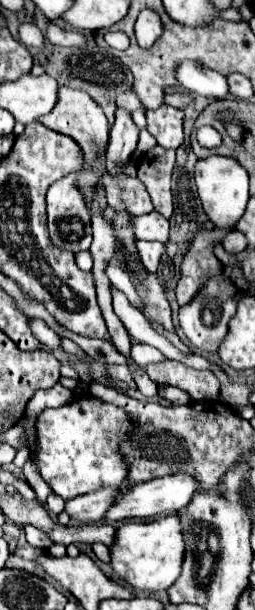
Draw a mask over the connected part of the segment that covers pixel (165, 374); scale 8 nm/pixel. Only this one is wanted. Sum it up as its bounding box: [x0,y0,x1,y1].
[147,360,219,400]

